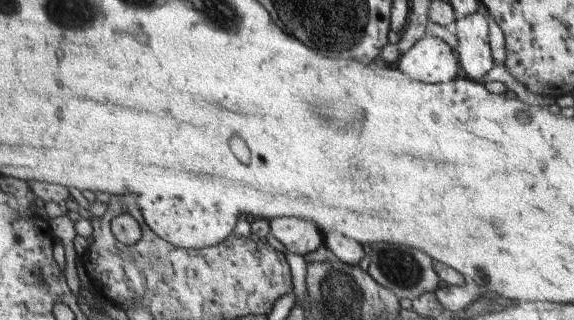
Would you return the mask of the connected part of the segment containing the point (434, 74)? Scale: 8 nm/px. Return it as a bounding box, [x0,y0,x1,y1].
[398,34,459,83]

